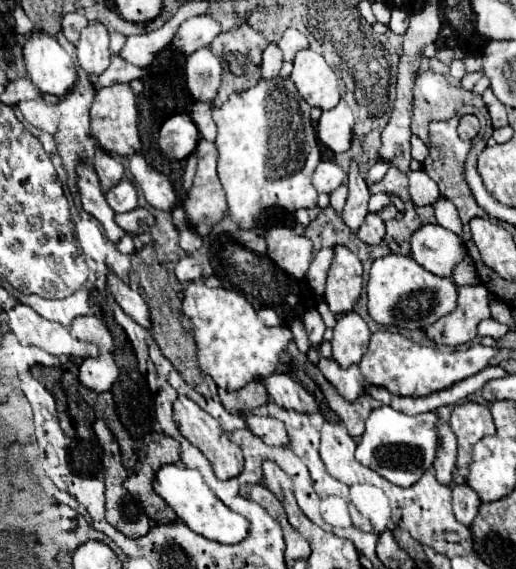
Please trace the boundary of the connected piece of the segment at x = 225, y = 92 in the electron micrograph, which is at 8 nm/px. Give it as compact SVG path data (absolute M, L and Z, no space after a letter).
M241 23L241 25L237 25L237 27L233 27L233 29L225 31L225 33L219 33L213 39L211 51L221 59L221 65L223 65L223 81L221 81L219 95L213 101L213 105L219 107L221 103L227 101L227 97L231 93L245 91L245 89L253 87L259 81L259 77L261 77L261 71L259 71L259 67L261 67L261 53L263 53L263 49L267 45L269 45L267 39L259 31L255 31L249 23Z

